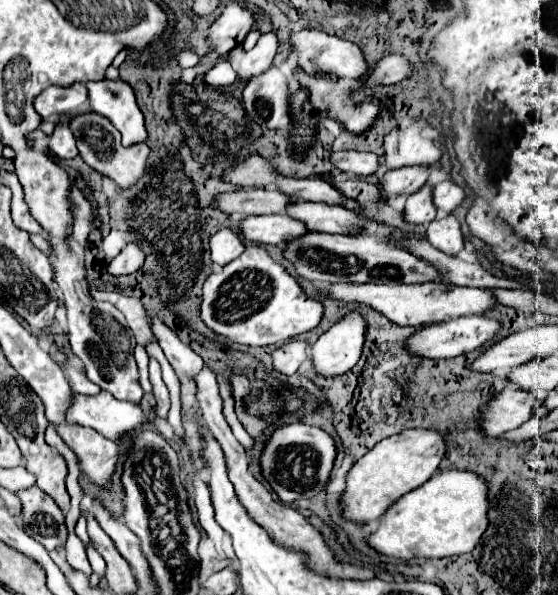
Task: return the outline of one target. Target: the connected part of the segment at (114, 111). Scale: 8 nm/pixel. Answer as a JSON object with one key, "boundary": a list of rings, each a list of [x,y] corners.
{"boundary":[[[102,79],[90,81],[86,87],[90,107],[112,121],[122,135],[122,145],[146,141],[144,117],[136,105],[134,91],[126,81]]]}

